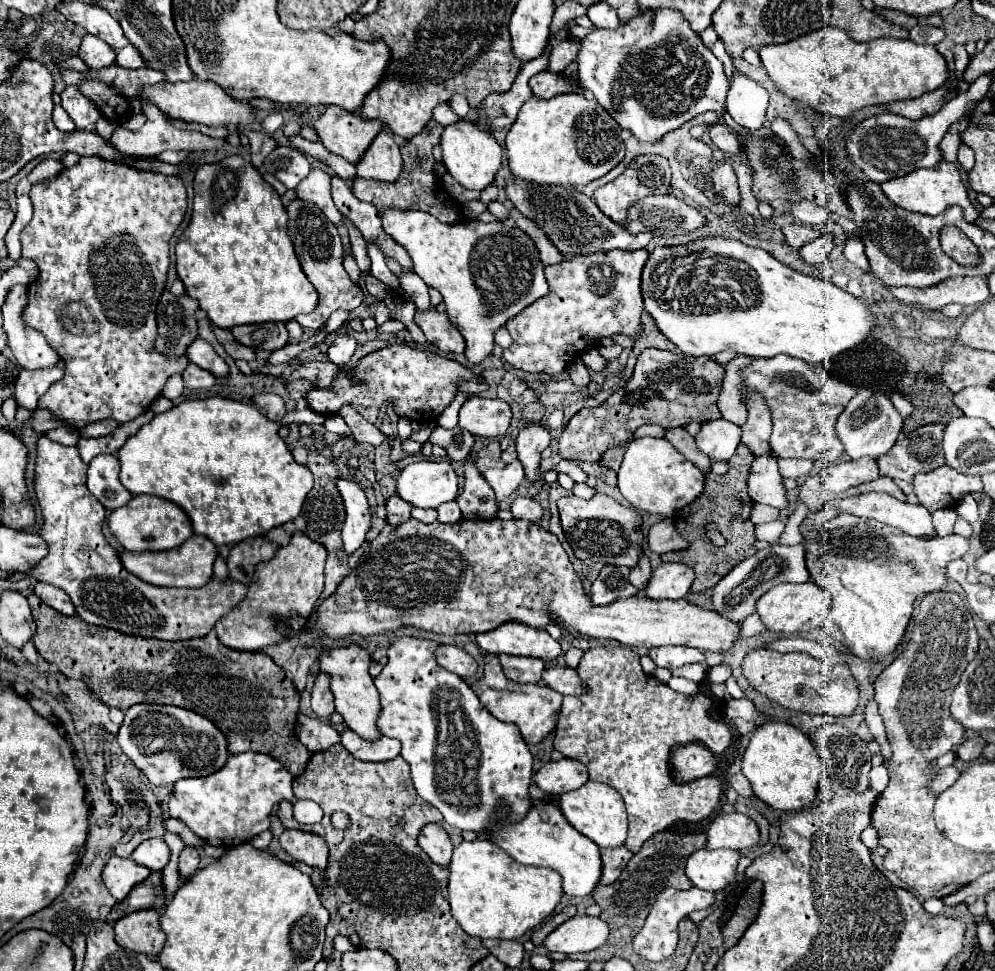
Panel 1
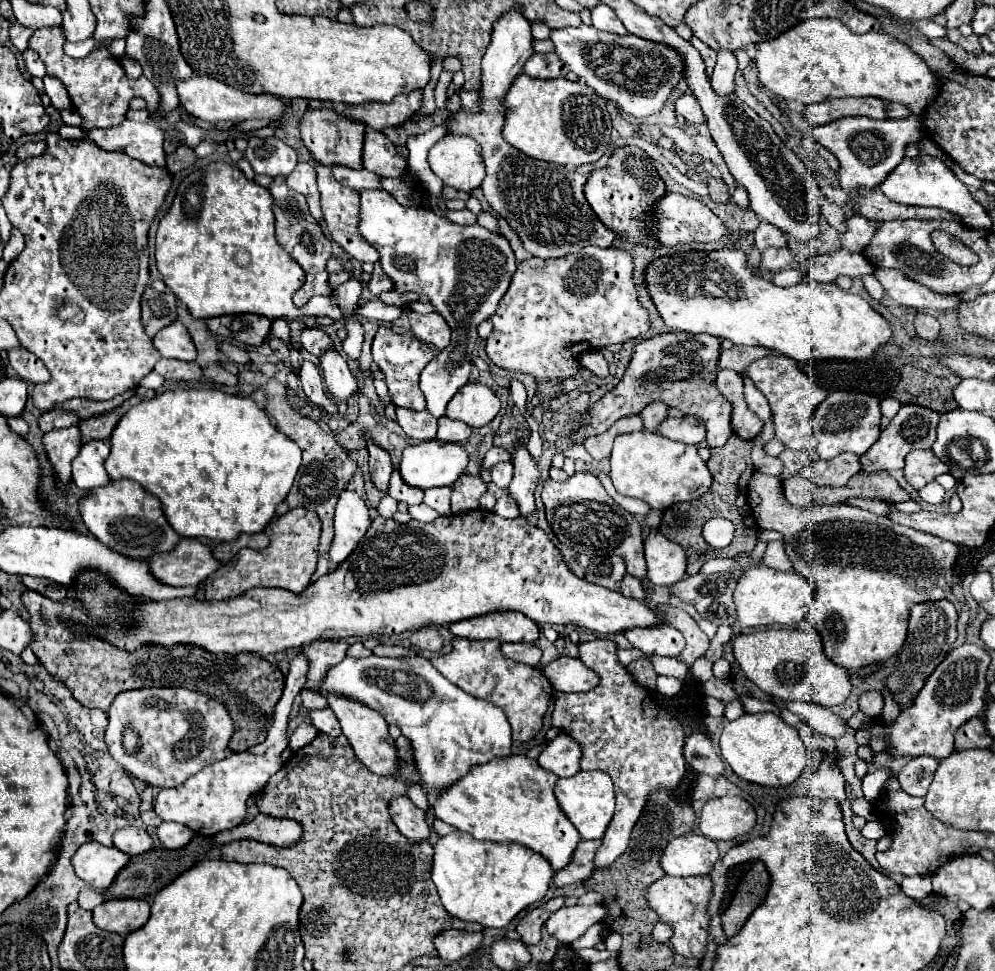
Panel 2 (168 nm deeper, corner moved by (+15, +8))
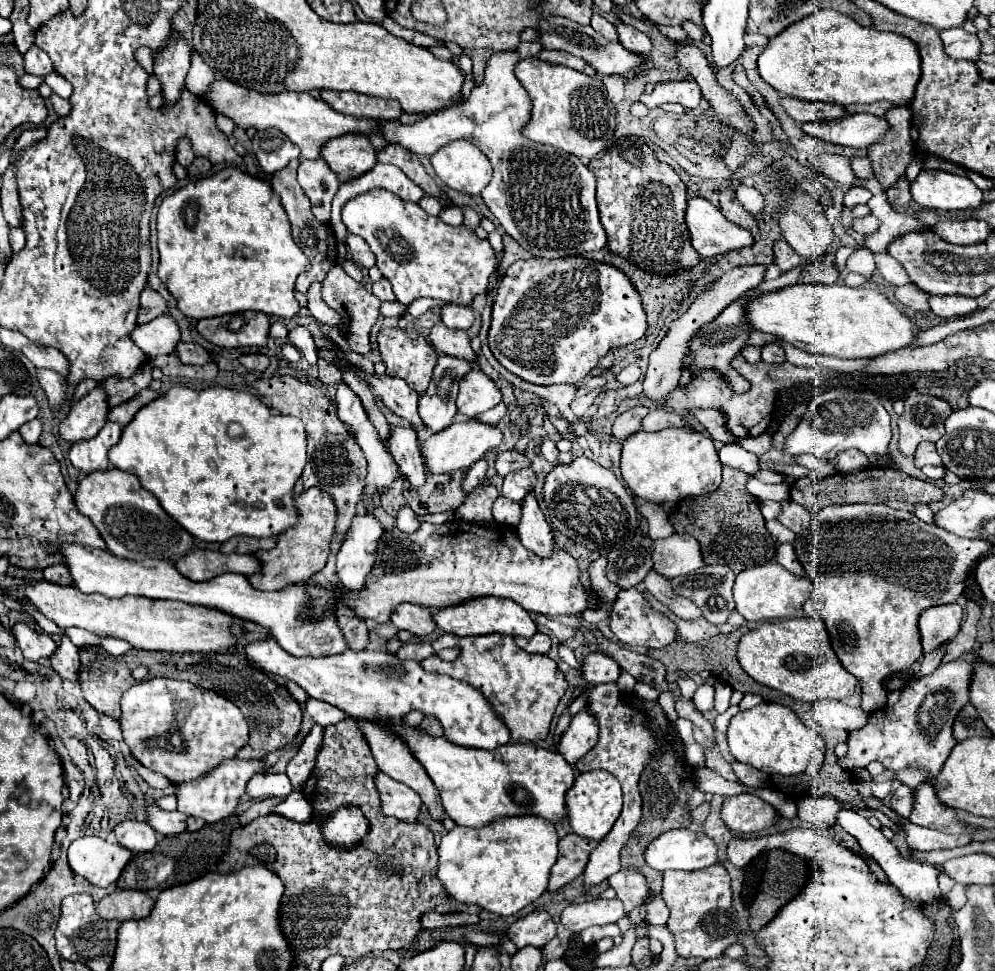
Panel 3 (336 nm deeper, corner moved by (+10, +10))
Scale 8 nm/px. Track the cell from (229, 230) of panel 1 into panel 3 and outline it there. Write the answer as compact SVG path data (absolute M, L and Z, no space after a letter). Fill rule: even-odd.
M224 168L208 178L202 178L198 182L190 182L188 186L180 188L178 192L166 196L160 204L160 210L158 210L158 252L160 252L160 266L158 266L158 278L166 284L166 288L170 290L170 294L176 298L176 306L178 310L192 318L192 320L200 320L200 318L214 318L214 316L224 316L224 314L234 314L234 312L244 312L244 310L258 310L258 312L264 312L268 316L276 316L276 318L282 318L282 320L290 320L292 316L298 314L300 306L298 306L298 300L294 298L294 282L298 278L298 274L302 274L306 268L308 268L308 258L306 254L296 246L296 242L292 240L292 234L290 234L290 224L288 224L288 218L286 218L286 212L282 208L282 202L280 202L280 196L272 190L272 186L260 178L254 178L238 168ZM248 246L254 250L254 256L252 258L244 258L242 256L242 248Z

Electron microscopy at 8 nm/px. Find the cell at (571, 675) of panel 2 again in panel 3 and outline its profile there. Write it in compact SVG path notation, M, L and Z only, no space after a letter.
M594 652L586 656L582 666L582 676L586 678L586 682L592 682L592 684L616 682L620 676L620 668L614 660L610 660L610 656Z

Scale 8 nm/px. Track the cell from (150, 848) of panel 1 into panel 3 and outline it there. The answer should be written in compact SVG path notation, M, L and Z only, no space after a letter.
M126 820L114 828L118 842L132 852L150 852L156 846L156 832L146 822Z

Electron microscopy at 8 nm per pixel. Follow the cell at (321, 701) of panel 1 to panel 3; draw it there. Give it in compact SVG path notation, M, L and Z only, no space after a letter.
M338 616L338 626L342 628L350 650L364 650L368 646L366 622L358 616Z

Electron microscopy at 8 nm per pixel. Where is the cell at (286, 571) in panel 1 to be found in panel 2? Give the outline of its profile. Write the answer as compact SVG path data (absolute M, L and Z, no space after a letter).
M291 510L283 516L277 516L269 524L271 542L265 550L239 550L237 556L217 572L213 572L205 584L207 602L227 600L231 596L241 596L249 588L285 588L289 592L301 592L309 586L311 574L317 564L317 544L321 534L321 522L315 514L307 510Z

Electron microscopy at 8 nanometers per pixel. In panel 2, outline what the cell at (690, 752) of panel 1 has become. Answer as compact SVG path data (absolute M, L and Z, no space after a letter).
M693 732L687 738L687 764L695 768L699 774L711 774L711 776L723 776L725 774L725 764L721 756L715 752L711 740L701 734Z

